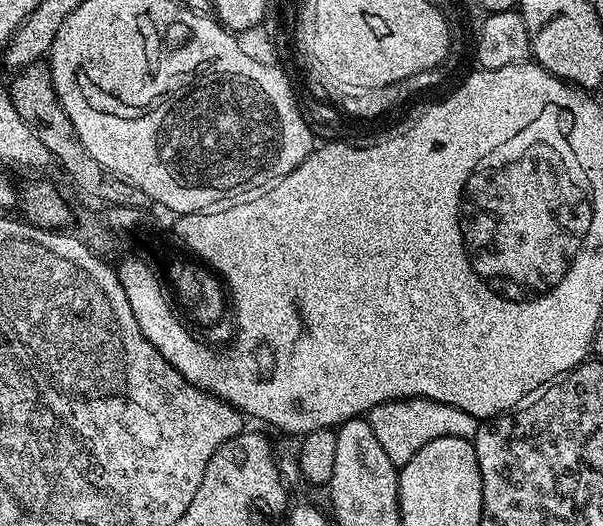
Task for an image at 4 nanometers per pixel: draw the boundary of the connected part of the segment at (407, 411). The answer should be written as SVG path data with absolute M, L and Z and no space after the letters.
M387 400L376 406L368 414L372 430L378 435L380 446L384 446L384 454L392 458L395 468L401 469L428 442L436 442L436 438L464 438L473 441L479 421L472 414L464 414L464 410L456 410L456 406L444 406L431 400Z

